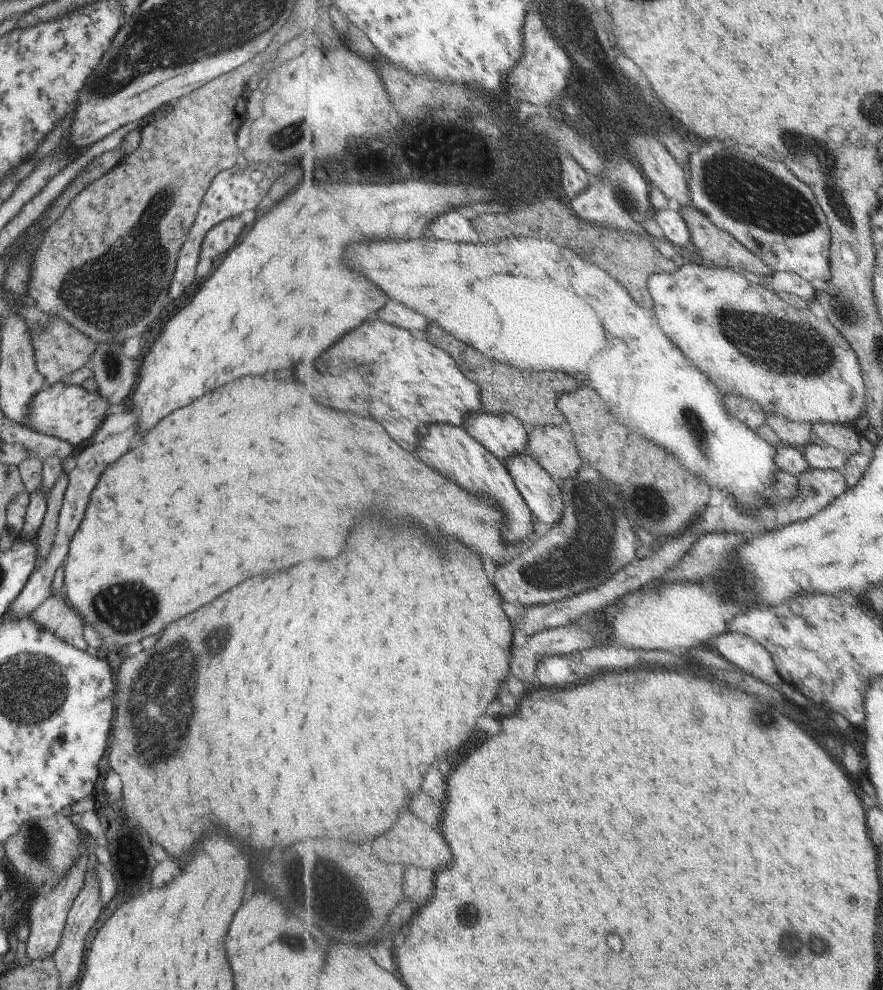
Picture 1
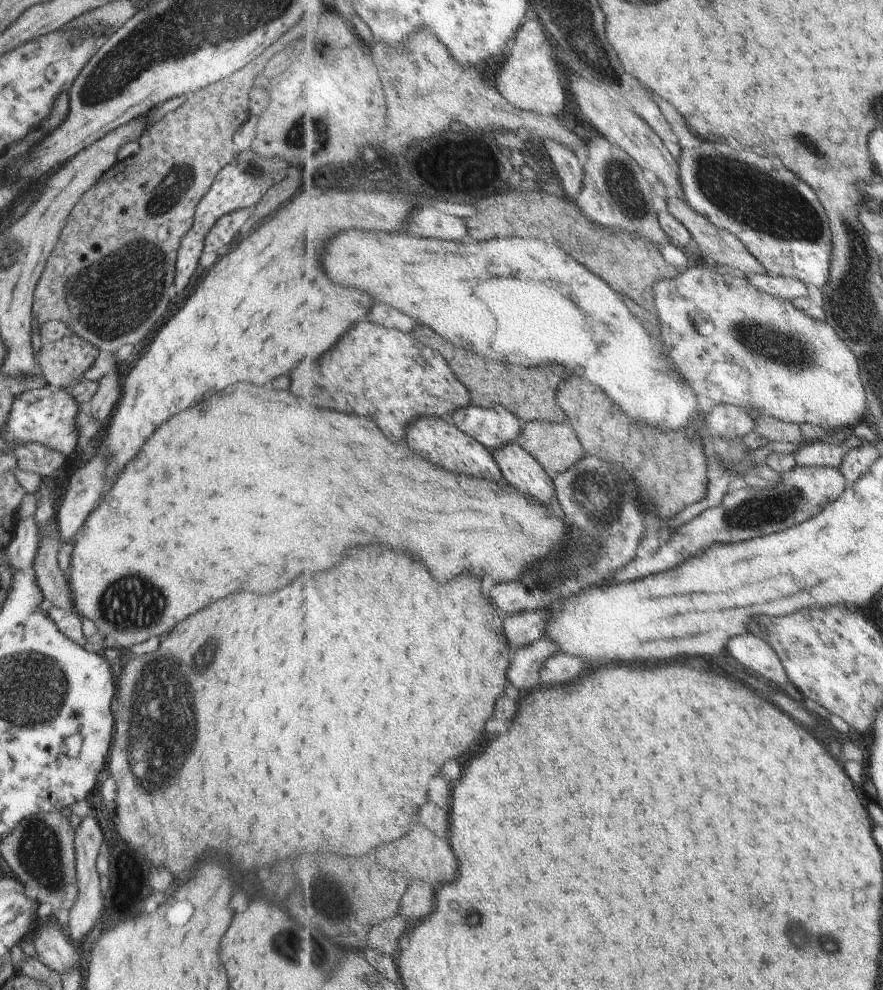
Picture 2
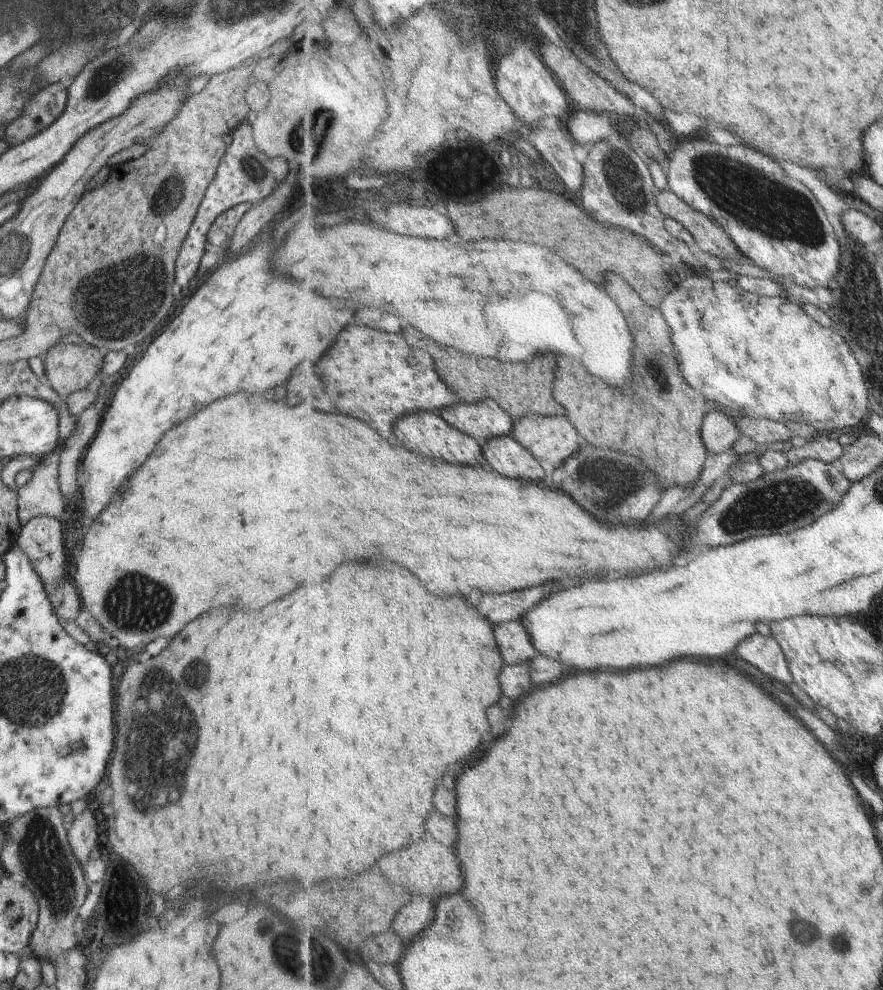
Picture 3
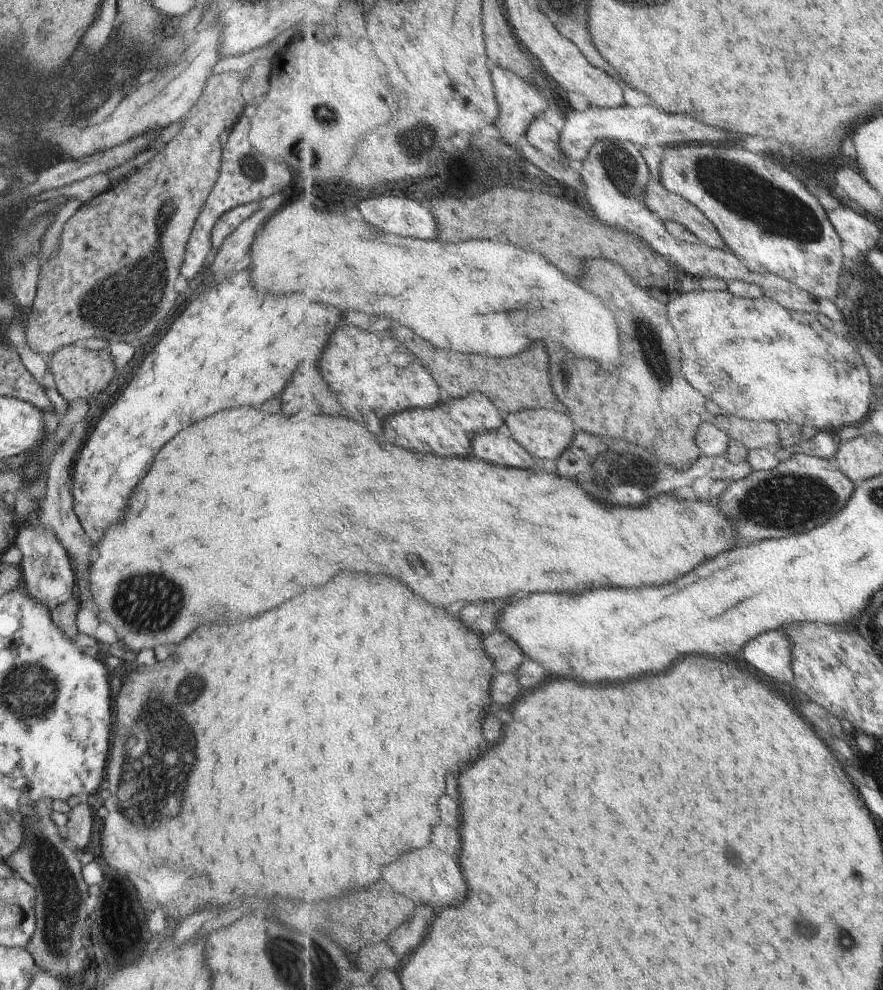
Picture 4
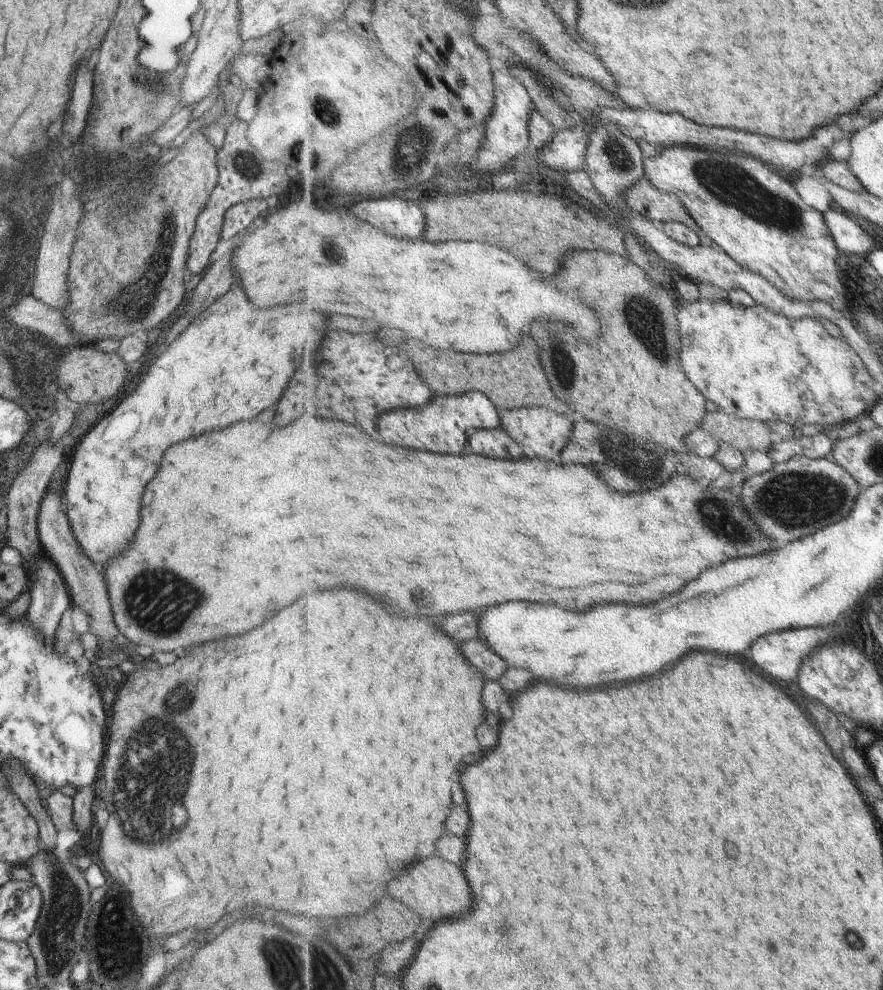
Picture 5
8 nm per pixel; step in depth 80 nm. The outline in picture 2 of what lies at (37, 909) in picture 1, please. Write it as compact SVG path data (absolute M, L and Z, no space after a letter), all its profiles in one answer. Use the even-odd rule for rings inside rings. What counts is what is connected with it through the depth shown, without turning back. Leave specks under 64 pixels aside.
M61 910L57 914L51 912L45 920L36 920L29 936L37 960L59 974L71 972L78 964L78 954L69 944L63 930L67 924L67 913L67 910Z

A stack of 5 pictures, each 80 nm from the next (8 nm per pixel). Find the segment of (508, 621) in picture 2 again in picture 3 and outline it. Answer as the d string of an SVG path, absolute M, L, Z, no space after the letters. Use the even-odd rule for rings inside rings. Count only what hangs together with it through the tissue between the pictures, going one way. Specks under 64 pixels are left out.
M520 618L495 627L494 636L504 665L525 665L539 655Z

